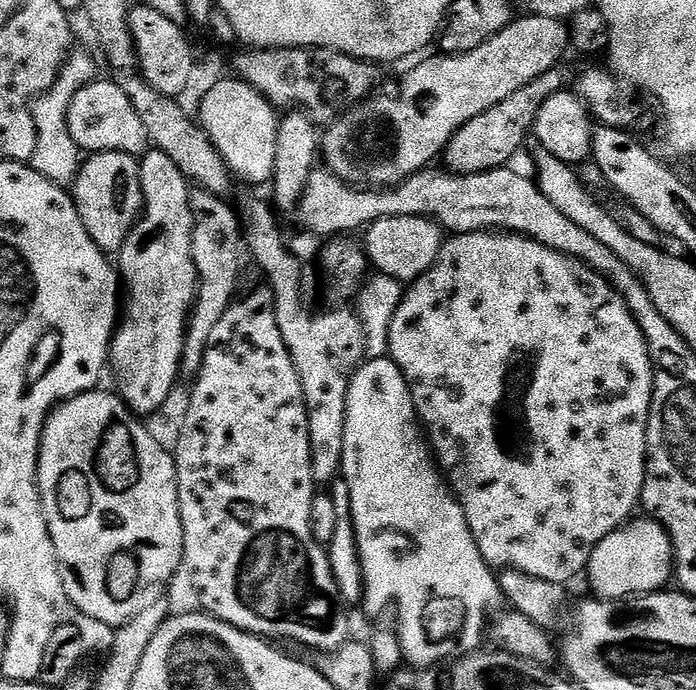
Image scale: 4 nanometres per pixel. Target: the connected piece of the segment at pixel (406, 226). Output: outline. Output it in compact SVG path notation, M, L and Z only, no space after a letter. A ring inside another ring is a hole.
M385 216L382 220L375 220L367 229L366 235L368 235L368 241L363 241L362 247L368 257L369 265L379 275L389 276L401 282L417 280L423 272L430 270L446 239L445 229L427 216Z

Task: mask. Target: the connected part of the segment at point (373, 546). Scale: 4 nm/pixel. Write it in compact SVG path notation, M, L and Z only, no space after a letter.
M390 358L383 360L365 359L350 382L350 390L346 398L346 434L342 442L342 482L350 490L350 506L352 507L350 519L356 530L356 541L360 550L360 565L364 575L362 609L364 608L365 614L380 616L391 604L396 607L397 622L395 621L395 623L398 625L404 659L416 670L432 670L437 667L435 664L440 664L443 660L452 662L457 657L469 656L471 652L477 651L483 645L480 643L486 640L486 633L490 628L488 612L493 611L492 613L495 613L501 607L501 605L499 606L499 604L502 604L500 582L497 573L489 568L488 563L482 558L482 554L474 542L474 534L470 534L466 514L451 487L446 483L445 477L434 459L431 447L426 443L426 436L417 417L416 407L412 401L406 378L400 367Z

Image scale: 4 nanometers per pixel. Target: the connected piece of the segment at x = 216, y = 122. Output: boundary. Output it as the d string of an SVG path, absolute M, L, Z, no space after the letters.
M233 78L218 83L205 95L198 113L198 123L214 142L218 154L228 163L235 177L252 184L267 185L274 174L274 154L278 146L280 120L277 109L246 81Z

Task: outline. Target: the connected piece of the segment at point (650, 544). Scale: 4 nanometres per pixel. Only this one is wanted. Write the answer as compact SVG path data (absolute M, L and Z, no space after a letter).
M629 519L623 528L610 533L594 550L586 569L586 577L592 583L597 597L609 602L617 602L623 596L636 596L658 592L665 587L667 580L674 576L674 553L672 540L657 520Z

